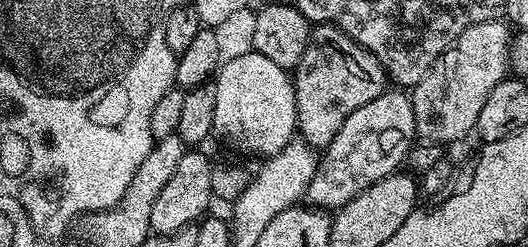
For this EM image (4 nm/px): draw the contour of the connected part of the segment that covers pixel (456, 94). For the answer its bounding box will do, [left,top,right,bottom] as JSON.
[409,18,512,142]

